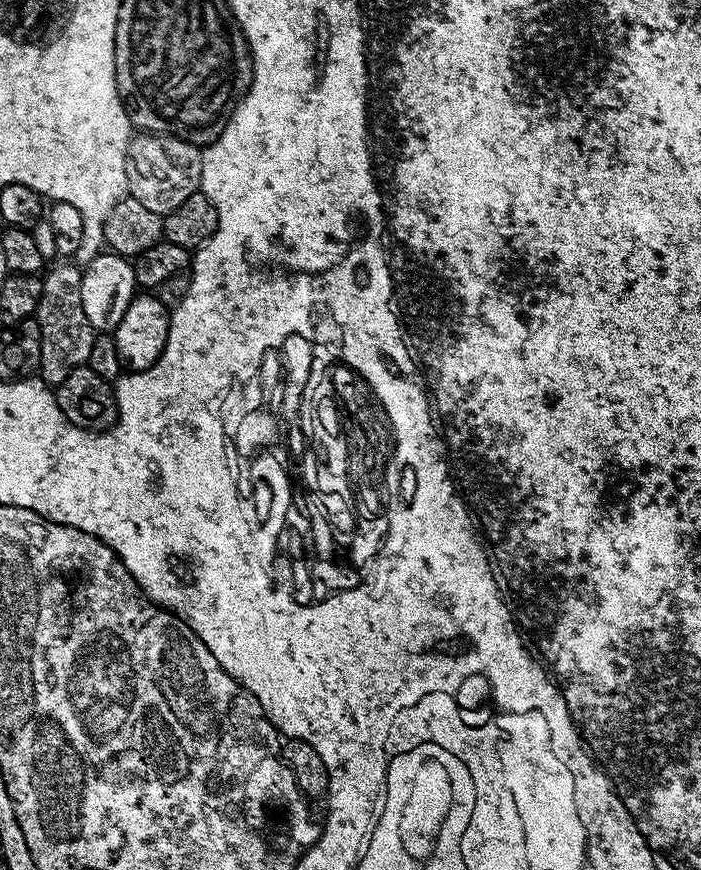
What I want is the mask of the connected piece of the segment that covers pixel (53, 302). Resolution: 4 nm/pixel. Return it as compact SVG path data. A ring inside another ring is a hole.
M56 262L43 273L42 298L36 307L34 319L42 330L42 354L39 379L49 386L61 384L70 370L87 365L90 346L94 346L97 333L93 332L82 311L81 269L72 262Z

